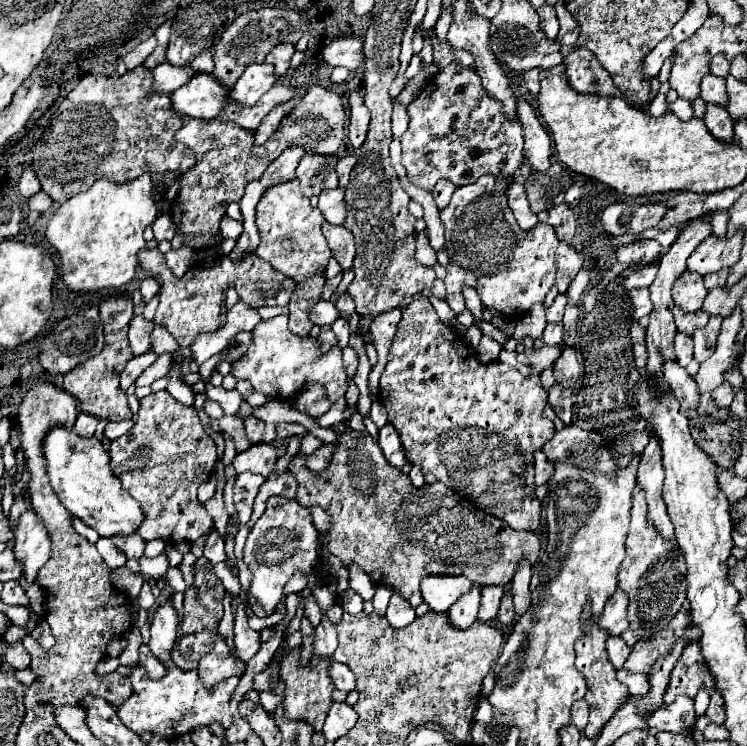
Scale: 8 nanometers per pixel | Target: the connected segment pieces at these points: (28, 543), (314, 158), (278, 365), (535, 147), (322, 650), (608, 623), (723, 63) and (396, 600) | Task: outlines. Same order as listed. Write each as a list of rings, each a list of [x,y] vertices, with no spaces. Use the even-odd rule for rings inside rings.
[[[21,489],[19,497],[15,499],[9,521],[15,533],[13,549],[17,561],[23,563],[23,573],[27,575],[27,581],[33,583],[37,571],[51,557],[51,539],[47,529],[43,529],[43,521],[39,521],[39,515],[35,513],[35,509],[31,509],[27,489]]]
[[[307,153],[297,167],[297,179],[301,181],[303,193],[307,197],[313,197],[319,195],[323,189],[339,187],[335,165],[337,165],[337,157]]]
[[[286,314],[262,320],[253,329],[253,343],[245,357],[232,365],[231,374],[251,381],[255,391],[265,393],[271,399],[291,399],[295,393],[303,391],[309,383],[319,381],[329,393],[329,401],[337,401],[345,395],[349,387],[349,375],[343,367],[341,347],[335,345],[329,353],[321,355],[319,343],[311,337],[297,337],[288,328],[289,316]]]
[[[517,99],[517,103],[519,103],[519,121],[523,125],[523,135],[525,135],[523,153],[537,171],[545,173],[551,167],[551,155],[553,155],[549,133],[543,129],[533,107],[525,99]]]
[[[323,617],[317,627],[317,633],[315,633],[315,649],[313,649],[311,665],[317,665],[321,661],[321,657],[333,657],[335,649],[337,649],[335,625],[327,617]]]
[[[617,589],[605,603],[603,613],[599,617],[599,627],[607,629],[611,635],[621,635],[627,627],[629,627],[629,619],[627,619],[627,595]]]
[[[715,55],[713,59],[711,59],[711,73],[715,73],[717,77],[729,77],[729,73],[731,73],[731,69],[729,69],[731,65],[729,65],[729,61],[723,57],[723,55]]]
[[[393,595],[391,601],[389,601],[389,607],[387,607],[387,621],[393,625],[393,627],[407,627],[415,621],[415,609],[411,605],[407,605],[407,599],[403,599],[401,595]]]

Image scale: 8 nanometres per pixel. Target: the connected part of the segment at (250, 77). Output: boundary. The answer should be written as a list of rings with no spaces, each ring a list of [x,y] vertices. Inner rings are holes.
[[[267,63],[249,65],[239,77],[239,81],[233,85],[229,97],[231,101],[239,101],[241,105],[255,105],[259,97],[273,87],[273,83],[275,83],[275,73],[271,65]]]

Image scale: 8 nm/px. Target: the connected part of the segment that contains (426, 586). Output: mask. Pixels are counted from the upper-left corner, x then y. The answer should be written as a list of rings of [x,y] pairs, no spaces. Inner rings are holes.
[[[431,575],[423,579],[423,601],[435,613],[447,613],[449,607],[459,601],[463,593],[471,589],[471,581],[465,577],[449,577],[449,575]]]

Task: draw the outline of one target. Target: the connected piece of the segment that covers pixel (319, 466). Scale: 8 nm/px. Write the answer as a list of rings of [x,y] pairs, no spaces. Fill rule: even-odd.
[[[325,443],[321,445],[319,449],[315,449],[311,455],[307,455],[305,463],[307,463],[307,469],[315,475],[319,475],[323,469],[327,469],[327,465],[331,463],[333,459],[333,453],[335,453],[335,445],[331,443]]]

